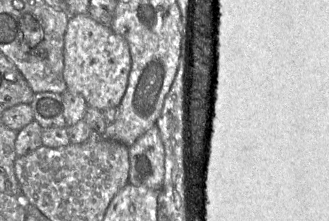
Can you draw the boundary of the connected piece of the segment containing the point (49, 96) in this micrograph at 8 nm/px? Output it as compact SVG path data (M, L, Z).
M53 92L36 93L30 104L34 120L39 123L42 129L66 128L62 94Z

